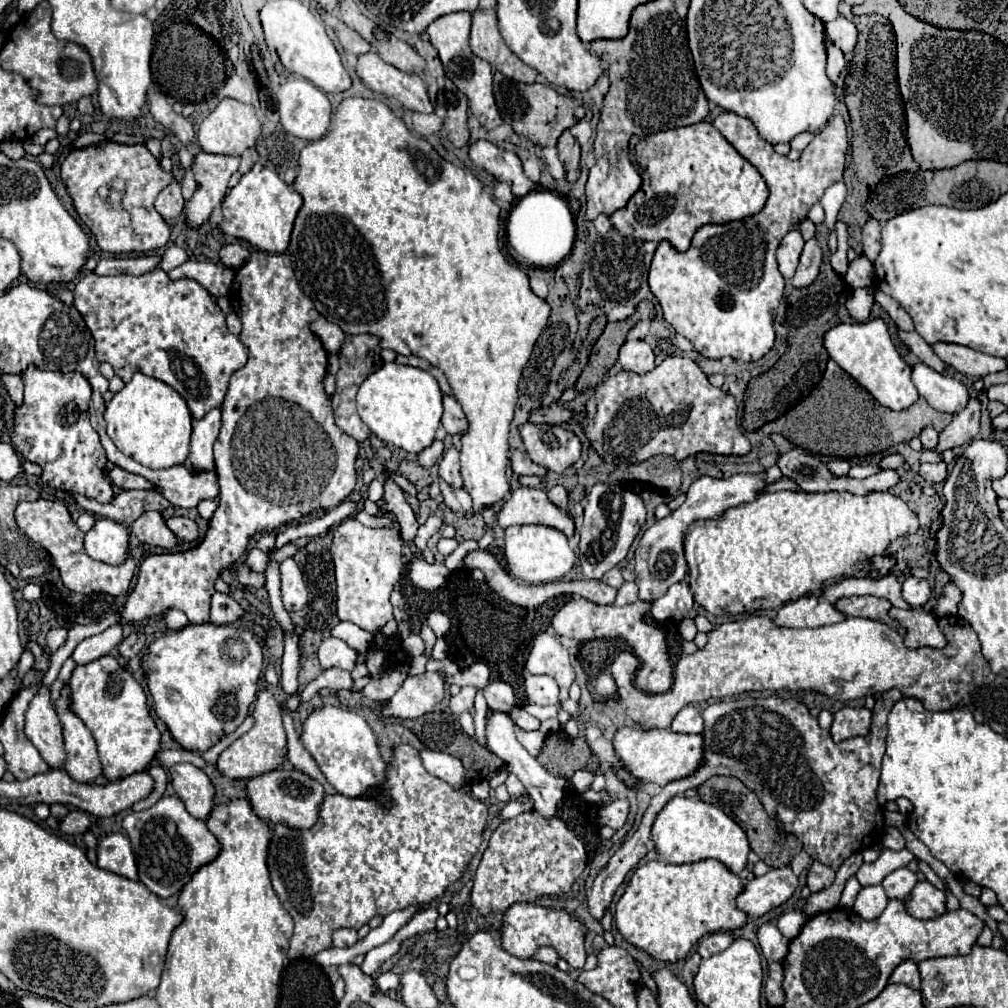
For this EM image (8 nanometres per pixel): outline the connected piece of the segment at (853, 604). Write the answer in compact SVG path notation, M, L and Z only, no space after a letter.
M850 597L850 599L840 599L838 605L838 611L850 615L850 617L866 617L866 619L874 619L874 621L886 621L888 619L888 611L890 611L890 601L886 599L878 599L878 597Z

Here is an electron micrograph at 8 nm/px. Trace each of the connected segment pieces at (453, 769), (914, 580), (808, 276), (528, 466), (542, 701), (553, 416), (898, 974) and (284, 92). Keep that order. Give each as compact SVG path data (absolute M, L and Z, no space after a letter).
M430 749L420 751L420 757L422 757L422 765L426 767L428 773L436 775L438 779L446 781L448 785L452 785L456 789L470 789L468 785L464 785L464 771L456 757L440 753L440 751L430 751Z
M908 577L902 589L904 601L912 607L912 609L920 609L924 607L924 603L930 599L932 595L932 587L926 579L918 579L918 577Z
M816 239L806 241L804 251L800 255L800 265L796 269L796 275L792 277L792 285L794 287L808 287L816 279L820 263L822 263L822 251L820 251L818 241Z
M514 449L512 451L512 457L510 457L510 465L514 469L516 475L538 475L538 477L544 477L546 475L546 469L536 465L528 453L524 449Z
M526 675L526 695L536 705L556 705L558 685L548 675Z
M550 405L548 409L540 407L538 411L534 411L530 421L532 423L552 423L552 425L558 425L558 423L566 423L570 419L570 415L572 413L568 409L564 409L560 405Z
M904 961L900 963L894 973L890 975L890 983L904 983L908 987L914 987L914 989L920 989L920 971L918 971L918 965L916 961Z
M306 79L286 81L276 93L280 123L286 133L300 139L320 139L330 125L330 101L326 93Z

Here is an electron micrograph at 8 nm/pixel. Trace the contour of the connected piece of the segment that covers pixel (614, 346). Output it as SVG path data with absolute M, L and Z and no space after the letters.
M642 301L636 307L636 313L624 321L616 321L616 323L608 323L604 333L600 335L600 339L596 341L596 345L592 347L590 353L590 361L586 365L586 369L582 371L582 375L576 381L576 391L584 391L584 389L594 389L604 377L606 373L614 367L616 359L618 359L618 351L626 341L628 331L640 321L640 319L654 319L654 305L650 301Z

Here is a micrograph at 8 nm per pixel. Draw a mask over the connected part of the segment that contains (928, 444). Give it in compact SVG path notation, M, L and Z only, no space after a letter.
M926 427L920 435L920 441L922 441L922 447L924 449L936 449L936 443L938 443L938 433L932 429L932 427Z

